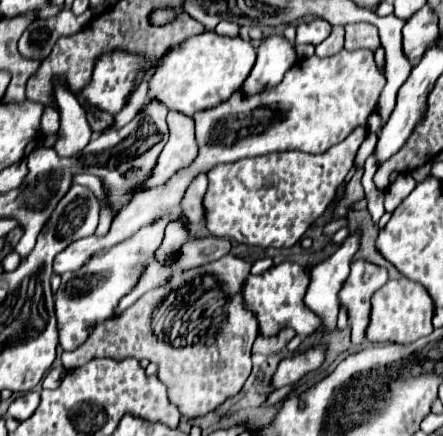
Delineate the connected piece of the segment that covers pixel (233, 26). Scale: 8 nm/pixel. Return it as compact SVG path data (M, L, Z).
M222 20L215 28L215 32L220 35L235 37L239 35L239 26L234 22Z

